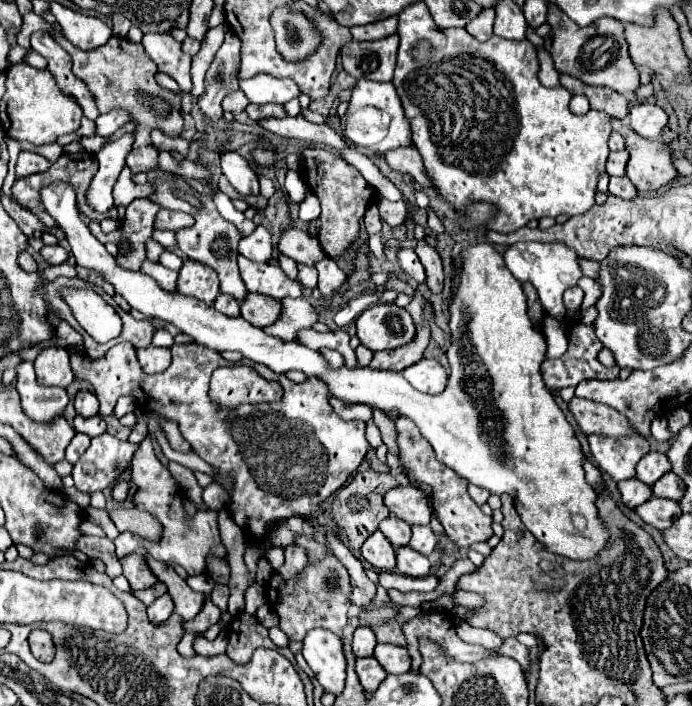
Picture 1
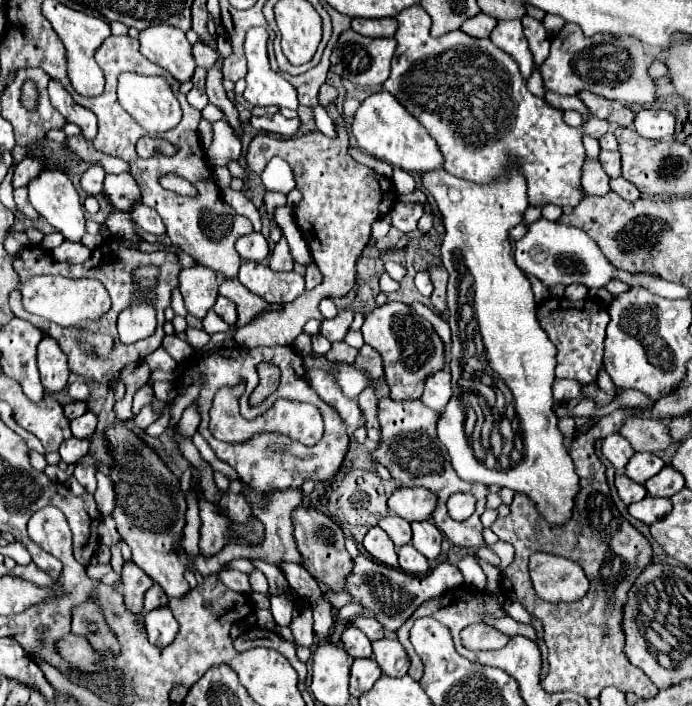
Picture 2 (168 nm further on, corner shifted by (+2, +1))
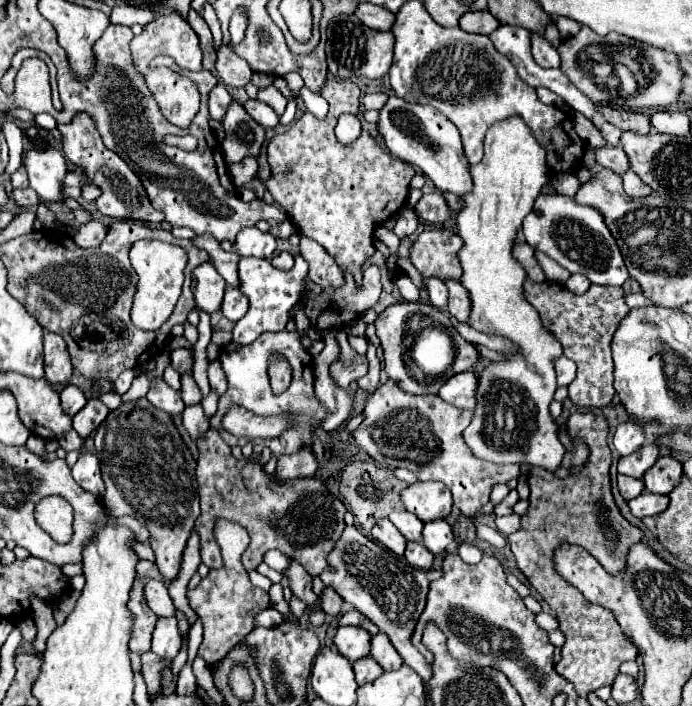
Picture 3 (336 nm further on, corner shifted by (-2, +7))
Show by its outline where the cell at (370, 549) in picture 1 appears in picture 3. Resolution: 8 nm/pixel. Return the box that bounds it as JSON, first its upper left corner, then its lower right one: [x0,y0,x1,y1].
[372,518,406,556]

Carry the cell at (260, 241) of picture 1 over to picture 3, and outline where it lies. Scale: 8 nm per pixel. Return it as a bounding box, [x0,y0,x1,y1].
[234,226,276,260]

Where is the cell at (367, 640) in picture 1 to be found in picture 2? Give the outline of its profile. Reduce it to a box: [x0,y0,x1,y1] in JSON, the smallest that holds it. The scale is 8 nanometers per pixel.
[342,626,372,658]

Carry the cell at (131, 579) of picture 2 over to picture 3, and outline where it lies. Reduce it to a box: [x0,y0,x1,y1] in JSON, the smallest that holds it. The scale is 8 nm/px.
[130,582,158,654]

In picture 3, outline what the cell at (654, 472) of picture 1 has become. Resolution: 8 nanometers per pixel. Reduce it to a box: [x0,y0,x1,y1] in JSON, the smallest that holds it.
[618,444,658,478]

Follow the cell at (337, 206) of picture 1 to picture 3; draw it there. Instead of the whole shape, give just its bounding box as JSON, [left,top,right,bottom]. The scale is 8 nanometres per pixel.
[266,78,414,274]

